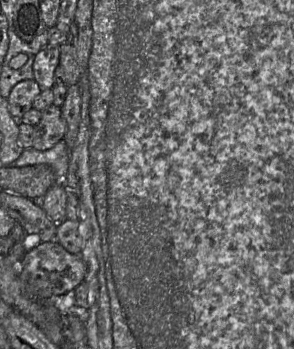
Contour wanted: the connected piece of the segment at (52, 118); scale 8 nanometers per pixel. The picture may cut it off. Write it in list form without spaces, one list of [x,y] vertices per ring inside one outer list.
[[[54,104],[42,111],[42,117],[36,126],[33,148],[39,151],[49,150],[64,139],[67,124],[62,109]]]

